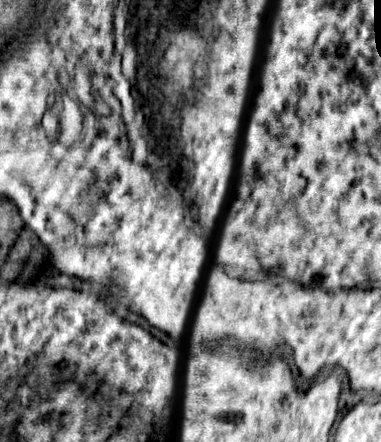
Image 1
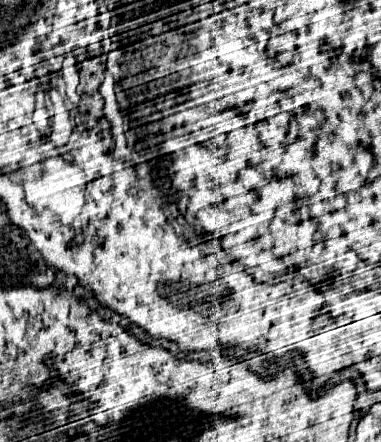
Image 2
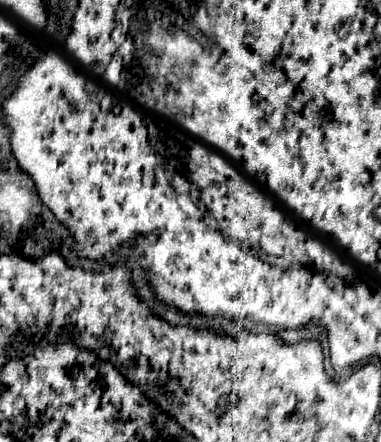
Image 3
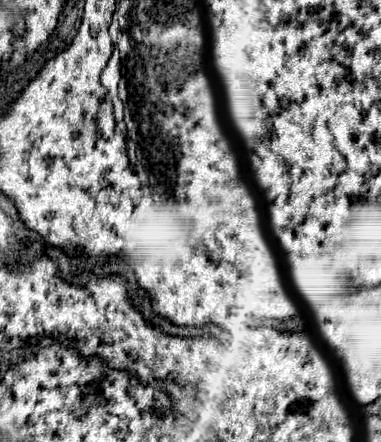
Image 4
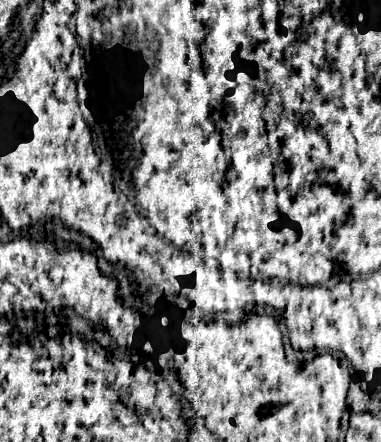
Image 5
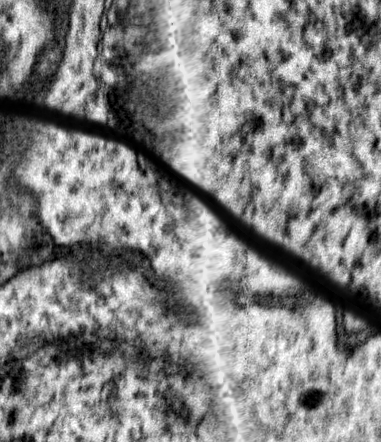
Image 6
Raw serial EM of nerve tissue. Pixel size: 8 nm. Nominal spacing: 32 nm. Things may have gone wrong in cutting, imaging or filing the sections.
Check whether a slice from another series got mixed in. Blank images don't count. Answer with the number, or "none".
none

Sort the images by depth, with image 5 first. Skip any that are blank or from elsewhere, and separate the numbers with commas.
5, 6, 4, 3, 1, 2

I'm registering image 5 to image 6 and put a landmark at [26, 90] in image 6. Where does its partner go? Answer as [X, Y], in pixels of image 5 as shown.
[3, 41]

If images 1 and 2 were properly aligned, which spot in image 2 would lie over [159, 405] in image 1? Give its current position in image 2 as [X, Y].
[133, 401]

